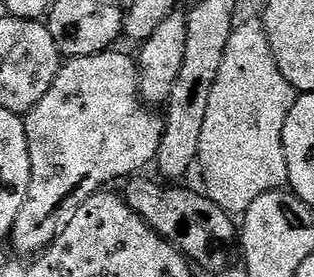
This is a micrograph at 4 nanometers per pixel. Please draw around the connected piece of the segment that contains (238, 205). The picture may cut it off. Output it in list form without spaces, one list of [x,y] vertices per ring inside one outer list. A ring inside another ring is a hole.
[[[260,20],[238,24],[228,40],[218,78],[211,89],[198,151],[198,162],[205,171],[203,191],[230,215],[243,215],[259,196],[288,186],[289,168],[286,152],[283,151],[283,126],[298,96],[296,89],[283,77],[274,56],[271,55],[264,24]]]

